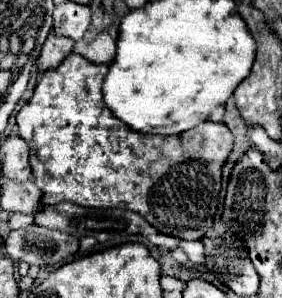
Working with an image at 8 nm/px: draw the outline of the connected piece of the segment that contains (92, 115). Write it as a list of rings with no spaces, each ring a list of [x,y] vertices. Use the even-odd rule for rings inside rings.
[[[70,53],[58,67],[48,69],[40,75],[40,81],[34,89],[32,99],[20,109],[20,113],[16,115],[18,121],[18,135],[28,143],[30,147],[30,167],[32,167],[32,179],[34,183],[40,187],[42,191],[42,203],[44,205],[56,205],[60,201],[70,201],[82,207],[100,207],[100,209],[108,209],[108,207],[124,207],[130,211],[140,213],[150,225],[154,225],[156,229],[160,229],[166,235],[174,235],[180,239],[202,239],[206,237],[208,229],[212,227],[212,219],[218,207],[218,195],[220,195],[220,175],[222,175],[222,165],[228,159],[232,145],[234,145],[234,137],[230,133],[230,129],[224,123],[214,123],[214,121],[202,121],[196,129],[184,131],[180,135],[144,135],[140,131],[132,131],[126,123],[122,123],[120,119],[116,119],[114,115],[110,115],[106,103],[104,103],[104,95],[102,95],[102,81],[104,75],[108,73],[108,65],[96,65],[90,63],[88,59],[84,59],[78,53]]]

